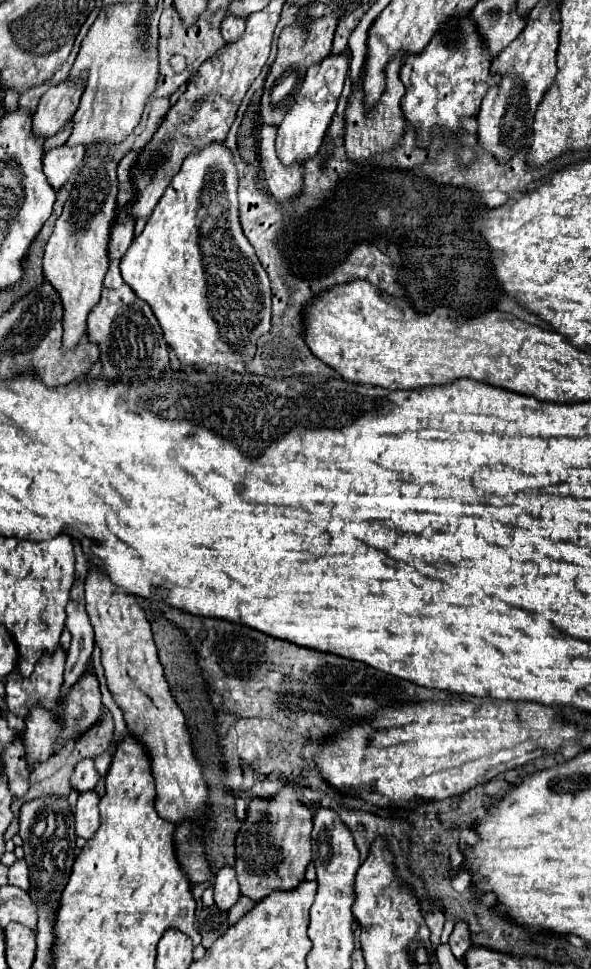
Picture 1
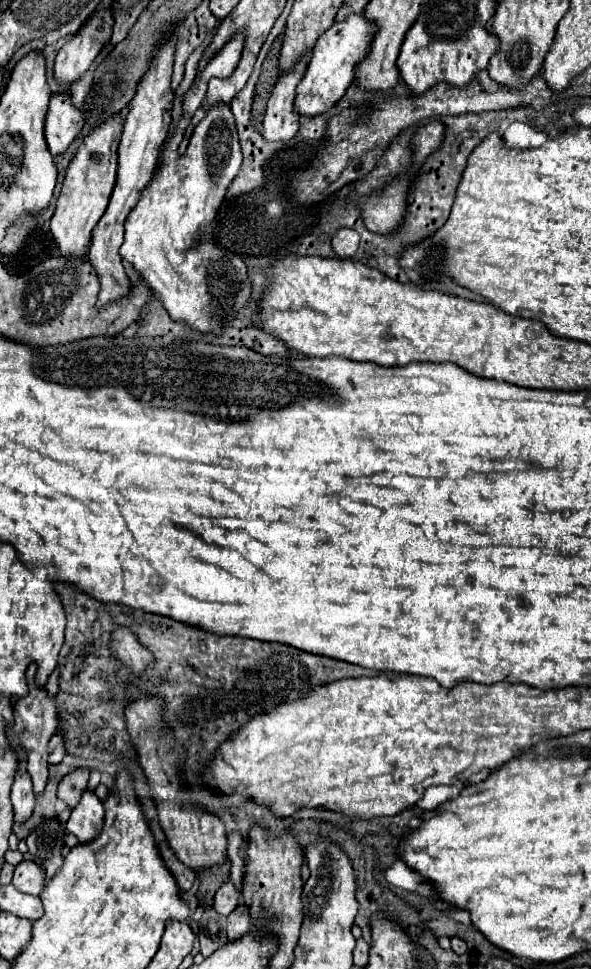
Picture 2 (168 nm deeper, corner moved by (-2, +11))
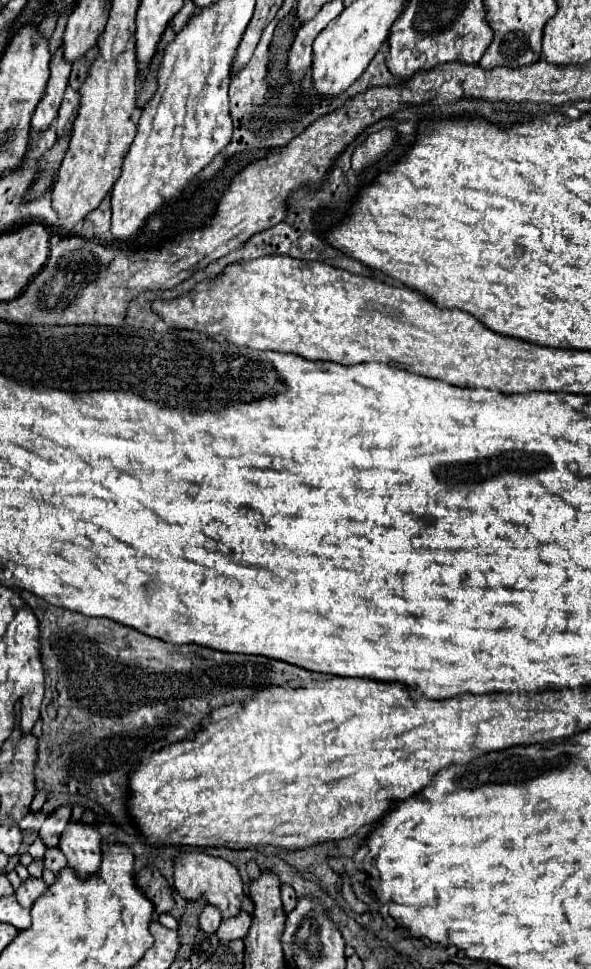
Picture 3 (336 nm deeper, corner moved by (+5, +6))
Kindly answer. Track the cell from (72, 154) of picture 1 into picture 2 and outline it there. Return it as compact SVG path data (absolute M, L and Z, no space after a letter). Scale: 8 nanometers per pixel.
M67 92L53 94L45 118L45 140L49 152L53 156L65 152L67 146L81 132L81 128L83 128L83 112L73 106L71 96Z

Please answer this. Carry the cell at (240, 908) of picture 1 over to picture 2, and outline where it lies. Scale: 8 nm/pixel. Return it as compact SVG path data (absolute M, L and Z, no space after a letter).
M237 906L235 912L231 912L227 920L229 920L227 922L227 942L239 940L241 936L245 936L253 928L253 924L249 920L249 912L245 906Z

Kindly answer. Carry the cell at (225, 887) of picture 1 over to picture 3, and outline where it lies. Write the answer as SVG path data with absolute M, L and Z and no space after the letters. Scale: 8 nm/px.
M206 905L200 915L200 929L206 933L214 933L218 929L220 921L222 921L222 913L218 913L218 909L214 909L214 905Z

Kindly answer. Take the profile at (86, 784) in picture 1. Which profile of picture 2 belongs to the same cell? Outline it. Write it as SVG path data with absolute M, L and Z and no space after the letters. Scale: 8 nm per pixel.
M75 770L69 776L65 776L59 782L59 800L67 804L67 808L75 808L81 800L81 794L87 790L87 780L89 780L89 770Z

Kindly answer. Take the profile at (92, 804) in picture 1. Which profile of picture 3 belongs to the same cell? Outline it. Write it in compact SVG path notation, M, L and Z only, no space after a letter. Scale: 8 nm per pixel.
M70 821L60 837L60 849L68 859L68 867L72 867L78 877L88 877L98 871L102 849L100 833L94 825Z

